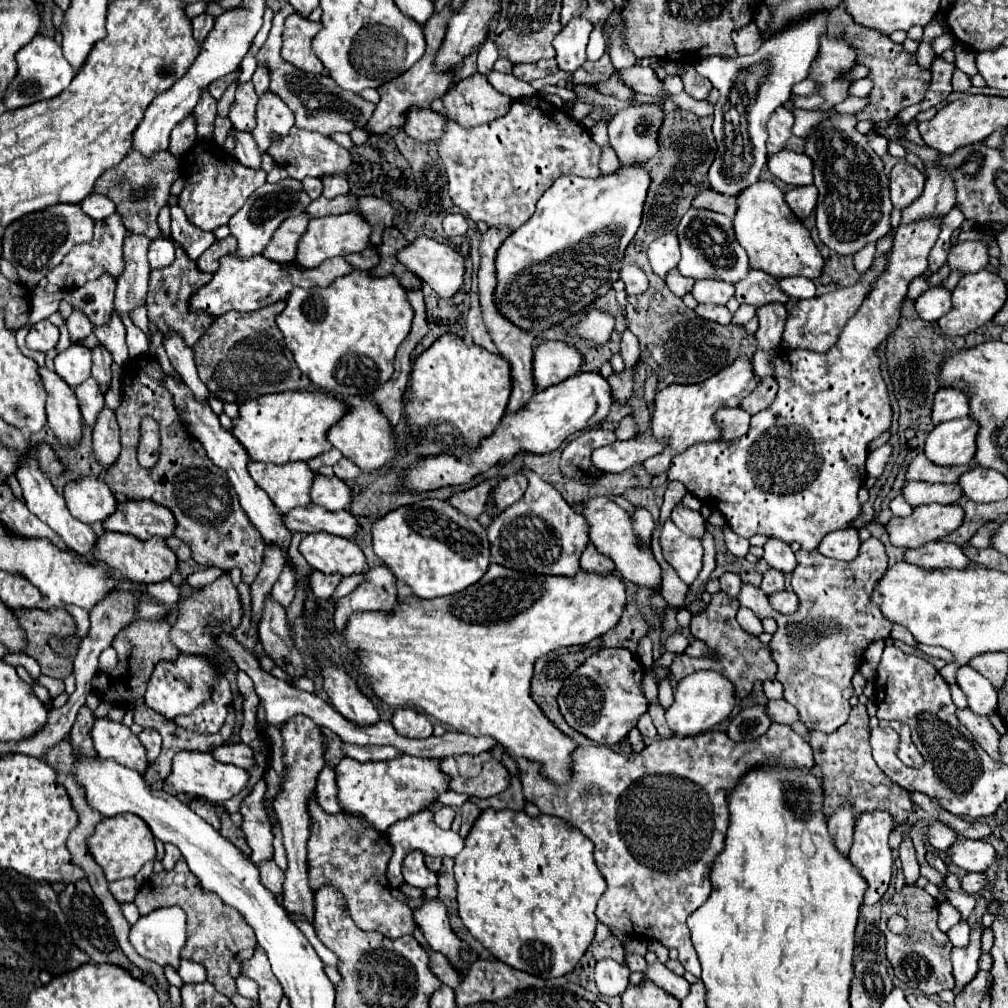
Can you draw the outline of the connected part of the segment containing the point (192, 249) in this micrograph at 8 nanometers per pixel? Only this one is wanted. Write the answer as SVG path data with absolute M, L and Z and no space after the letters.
M177 205L171 207L171 237L183 247L187 257L193 261L197 261L199 255L215 241L213 233L189 223L189 219L185 219L183 209Z

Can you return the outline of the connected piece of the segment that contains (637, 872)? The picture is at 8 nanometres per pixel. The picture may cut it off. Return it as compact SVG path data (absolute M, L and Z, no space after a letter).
M771 723L769 731L751 743L735 743L723 731L707 731L695 737L673 735L671 739L653 739L641 755L619 755L605 745L577 747L571 755L573 777L569 783L551 783L551 779L541 775L539 763L531 763L529 759L515 759L505 747L503 753L509 755L519 767L525 801L535 803L541 813L565 819L593 841L595 863L607 881L607 891L597 903L599 921L607 927L617 927L629 937L643 941L655 939L667 949L675 947L679 951L679 961L695 977L701 975L701 963L691 943L691 933L685 919L697 911L697 907L701 907L711 893L713 861L725 847L725 833L729 827L727 795L751 769L815 769L811 747L803 743L801 735L779 723Z

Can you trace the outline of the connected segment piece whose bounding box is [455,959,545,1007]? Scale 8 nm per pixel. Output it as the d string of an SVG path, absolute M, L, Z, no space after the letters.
M477 959L469 965L465 979L455 989L455 1001L457 1007L483 1001L499 1001L519 989L533 985L545 985L545 981L493 959Z

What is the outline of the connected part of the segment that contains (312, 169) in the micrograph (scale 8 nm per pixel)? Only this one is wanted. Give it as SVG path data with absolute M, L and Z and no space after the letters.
M293 127L291 133L287 137L283 137L279 143L273 143L269 147L269 155L277 161L279 167L287 169L287 173L293 179L305 179L305 177L325 177L325 175L337 175L341 171L345 171L353 159L349 155L347 149L343 149L341 145L337 145L335 141L331 141L329 137L321 135L321 133L311 133L311 131L303 131Z

